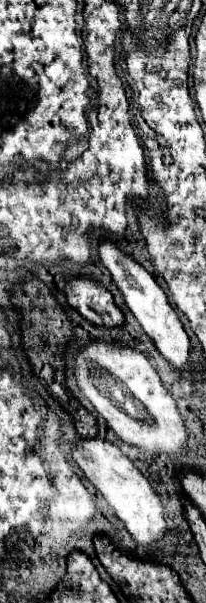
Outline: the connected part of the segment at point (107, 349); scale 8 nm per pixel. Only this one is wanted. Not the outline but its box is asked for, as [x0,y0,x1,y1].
[76,339,188,455]

